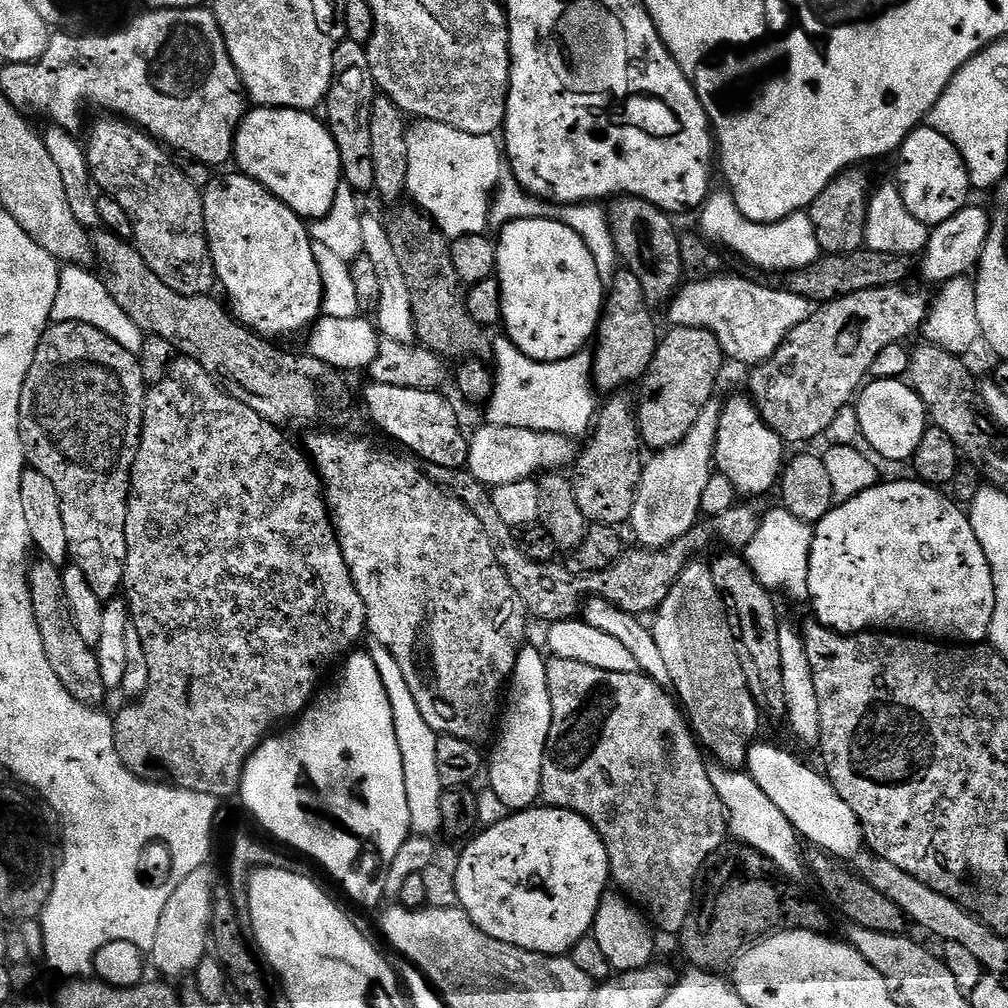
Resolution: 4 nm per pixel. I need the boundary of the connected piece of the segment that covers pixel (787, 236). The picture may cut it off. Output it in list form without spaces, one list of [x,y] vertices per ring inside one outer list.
[[[721,190],[721,192],[713,191],[709,195],[699,209],[698,215],[700,215],[699,235],[709,244],[719,246],[721,249],[729,248],[730,251],[737,252],[746,263],[753,264],[756,268],[765,268],[768,272],[787,274],[802,266],[810,266],[822,255],[816,231],[807,211],[795,212],[773,224],[750,222],[750,218],[746,218],[738,210],[731,195]]]

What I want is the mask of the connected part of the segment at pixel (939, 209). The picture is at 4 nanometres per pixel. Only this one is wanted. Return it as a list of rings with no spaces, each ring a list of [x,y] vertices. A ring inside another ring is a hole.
[[[931,126],[914,129],[900,143],[896,160],[894,183],[899,189],[902,202],[918,222],[935,226],[954,218],[969,203],[968,172],[958,150],[947,136],[938,134]]]

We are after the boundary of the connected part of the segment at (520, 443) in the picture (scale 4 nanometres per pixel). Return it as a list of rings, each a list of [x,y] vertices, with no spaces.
[[[485,423],[483,427],[476,433],[471,433],[466,468],[474,478],[478,478],[478,482],[482,482],[489,489],[502,486],[506,482],[531,480],[539,477],[545,470],[564,470],[578,456],[578,448],[572,445],[575,443],[559,434],[490,423]]]

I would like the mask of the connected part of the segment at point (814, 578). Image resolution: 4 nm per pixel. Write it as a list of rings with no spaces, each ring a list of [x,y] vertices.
[[[892,480],[889,484],[878,482],[870,490],[850,498],[844,504],[836,504],[814,526],[812,549],[808,563],[808,600],[816,611],[815,619],[834,632],[859,634],[869,630],[899,630],[904,634],[915,634],[920,638],[935,638],[940,642],[963,642],[965,645],[983,644],[989,639],[996,605],[996,591],[990,570],[990,562],[972,529],[969,513],[952,499],[944,496],[939,487],[922,480]]]

